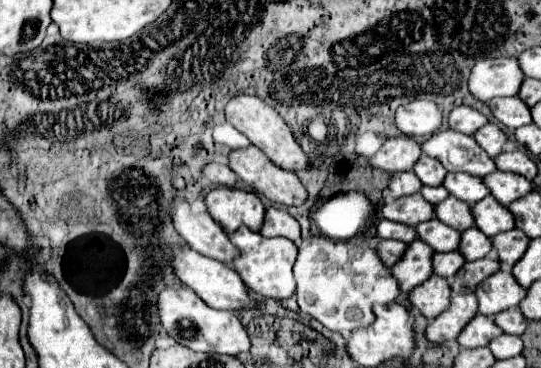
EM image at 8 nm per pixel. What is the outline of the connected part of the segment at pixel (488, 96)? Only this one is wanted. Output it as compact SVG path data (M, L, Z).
M481 59L469 75L469 91L475 99L487 103L495 97L513 97L523 83L523 71L517 59Z

